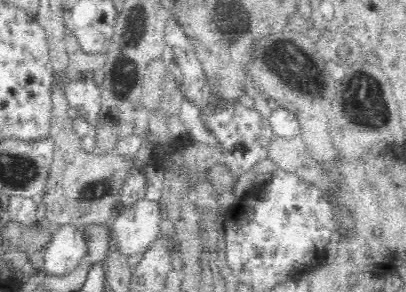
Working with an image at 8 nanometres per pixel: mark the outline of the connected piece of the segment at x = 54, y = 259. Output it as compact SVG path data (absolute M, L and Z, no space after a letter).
M71 225L59 226L39 251L38 263L47 275L66 276L82 265L86 253L88 242L83 231Z

